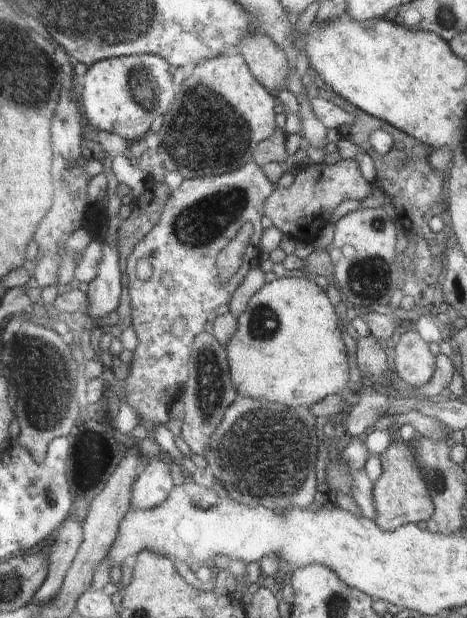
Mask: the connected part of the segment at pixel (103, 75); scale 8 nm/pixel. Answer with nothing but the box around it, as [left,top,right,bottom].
[82,54,174,141]

